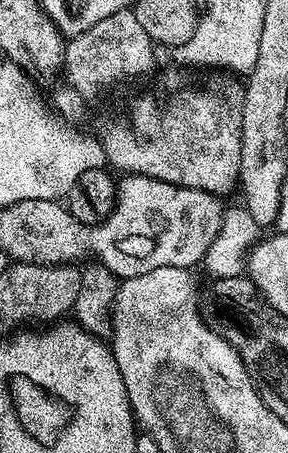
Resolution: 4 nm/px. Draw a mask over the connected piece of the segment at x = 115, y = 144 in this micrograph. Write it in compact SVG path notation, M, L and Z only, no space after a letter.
M115 54L115 62L111 60L113 68L111 68L111 74L107 74L105 82L99 90L99 94L81 94L78 99L82 101L84 105L93 106L99 113L95 116L95 124L99 127L97 131L97 139L99 145L103 147L103 152L107 156L107 164L112 168L120 168L120 173L130 174L132 176L148 176L154 180L160 180L161 182L169 182L170 184L177 185L178 188L196 188L201 192L210 193L212 196L218 198L225 197L226 192L236 191L239 181L239 167L241 166L242 158L242 116L243 116L243 101L244 101L244 89L245 84L238 75L232 74L226 70L211 70L196 82L192 88L179 88L176 92L171 92L167 96L167 104L163 104L163 92L159 88L151 88L153 86L152 78L141 78L141 76L133 76L129 74L129 68L121 68L121 64L117 62L121 58L117 58Z

